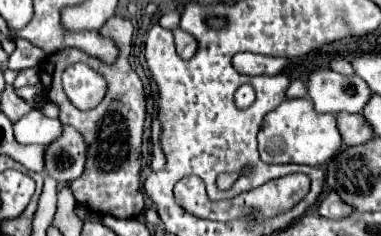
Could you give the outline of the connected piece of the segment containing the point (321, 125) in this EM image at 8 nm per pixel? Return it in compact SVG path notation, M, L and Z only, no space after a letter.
M310 98L284 100L278 108L264 116L264 122L258 132L260 158L268 164L294 162L308 166L324 166L340 152L340 148L342 138L336 128L336 116L316 112Z

